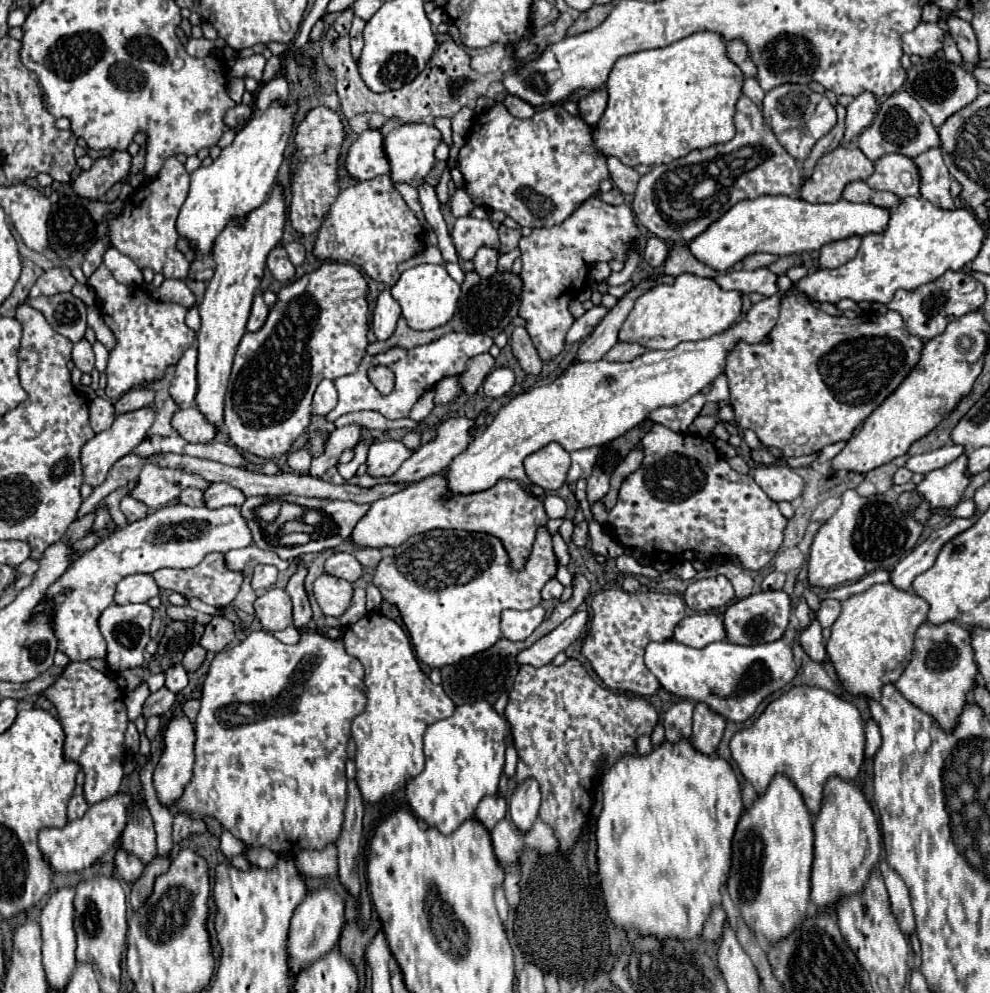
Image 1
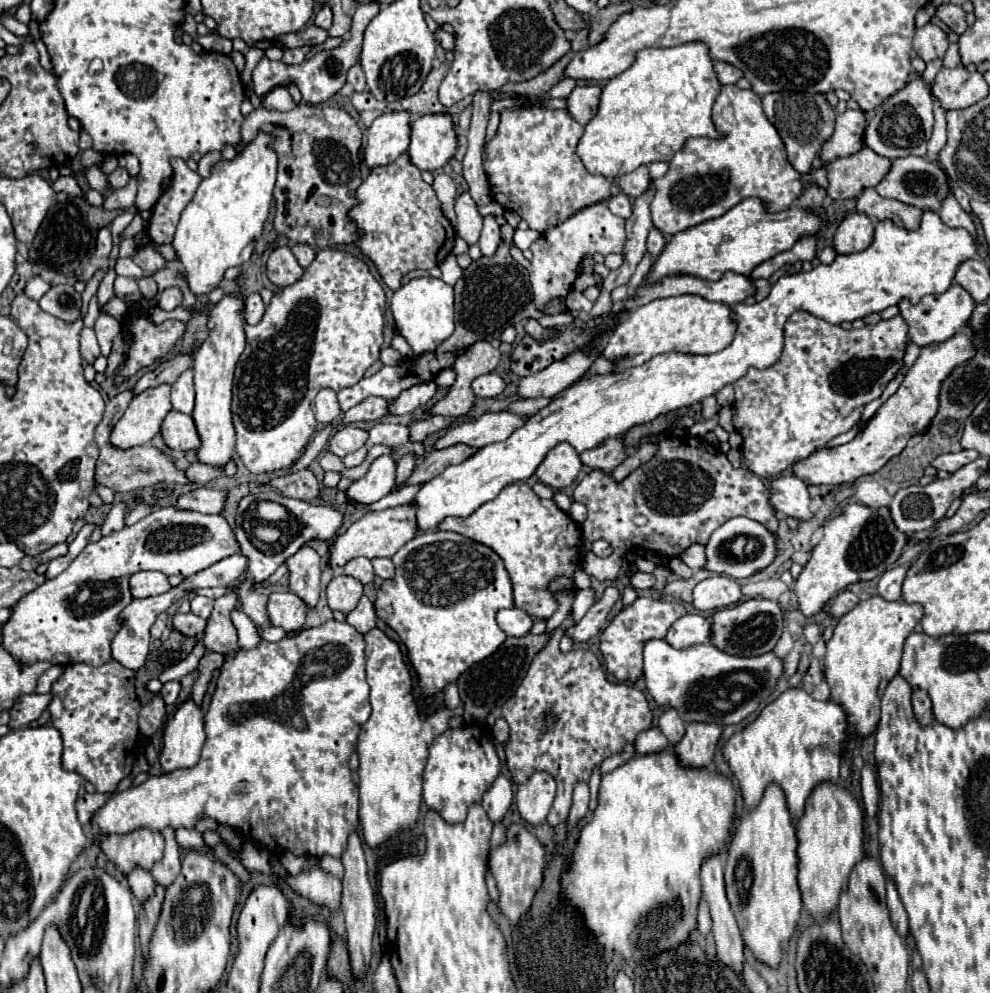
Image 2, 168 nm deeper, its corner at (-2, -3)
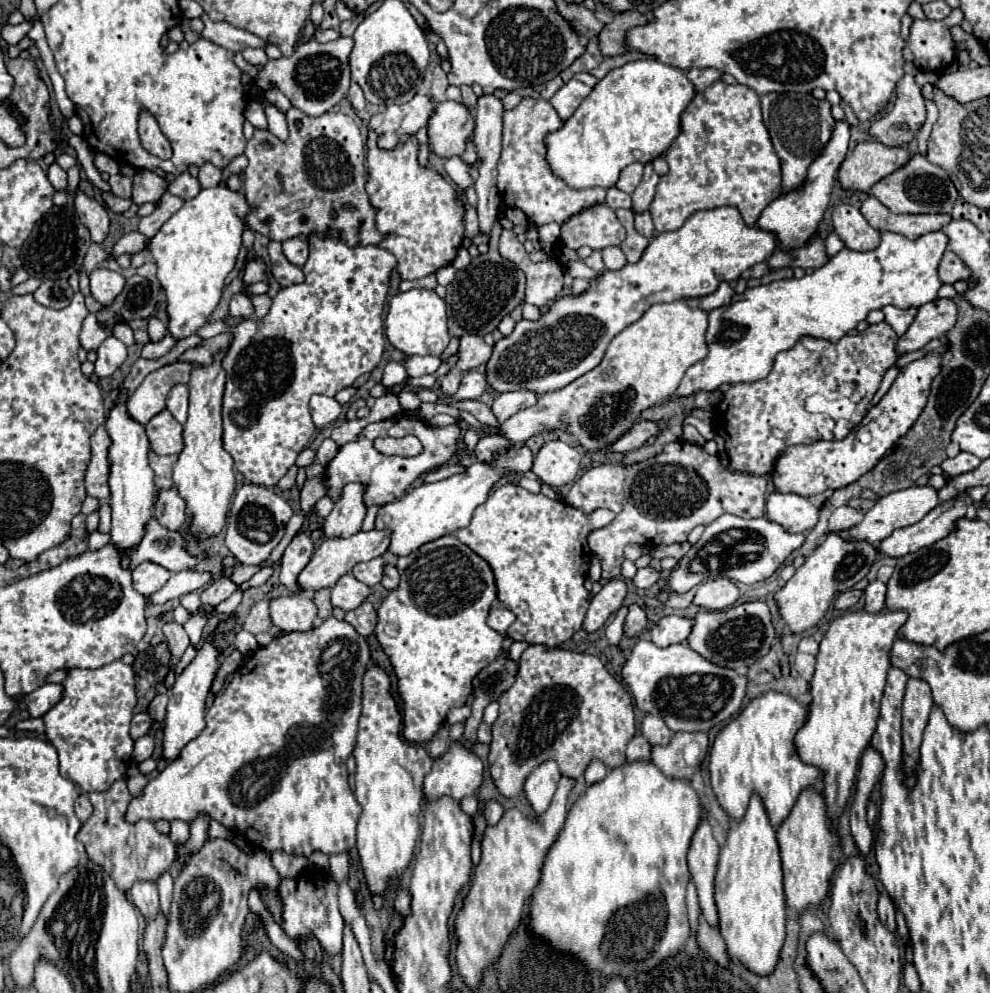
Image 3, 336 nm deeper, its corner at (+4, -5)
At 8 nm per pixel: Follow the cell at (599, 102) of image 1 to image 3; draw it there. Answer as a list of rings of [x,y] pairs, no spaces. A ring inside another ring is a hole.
[[[571,78],[565,86],[561,86],[555,92],[555,96],[549,102],[557,110],[561,120],[569,120],[575,114],[575,110],[579,108],[579,104],[589,96],[589,92],[591,92],[591,88],[587,84]]]

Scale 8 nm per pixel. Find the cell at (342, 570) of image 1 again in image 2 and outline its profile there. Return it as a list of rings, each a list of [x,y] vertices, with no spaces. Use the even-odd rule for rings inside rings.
[[[353,558],[351,562],[347,562],[347,564],[343,566],[343,574],[353,576],[353,578],[361,580],[363,584],[373,582],[373,578],[375,578],[373,564],[371,564],[369,558]]]

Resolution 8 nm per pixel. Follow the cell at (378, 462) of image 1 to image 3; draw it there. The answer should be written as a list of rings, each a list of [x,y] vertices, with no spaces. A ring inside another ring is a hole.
[[[351,482],[341,490],[341,498],[335,502],[331,514],[325,518],[325,536],[351,536],[361,530],[367,506],[363,494],[367,484]]]

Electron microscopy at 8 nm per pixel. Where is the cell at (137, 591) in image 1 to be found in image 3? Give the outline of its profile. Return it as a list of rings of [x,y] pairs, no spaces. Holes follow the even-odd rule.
[[[143,562],[133,570],[133,588],[143,594],[149,596],[157,590],[161,590],[165,586],[165,582],[169,580],[171,572],[167,572],[163,566],[153,564],[153,562]]]

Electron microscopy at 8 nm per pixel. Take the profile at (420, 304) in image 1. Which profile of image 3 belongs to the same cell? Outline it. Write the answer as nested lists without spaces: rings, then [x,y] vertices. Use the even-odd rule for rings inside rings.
[[[409,290],[397,292],[389,302],[389,312],[385,318],[385,334],[389,342],[401,350],[403,354],[419,354],[419,356],[441,356],[441,352],[449,344],[447,334],[447,306],[445,300],[435,294],[435,290]]]

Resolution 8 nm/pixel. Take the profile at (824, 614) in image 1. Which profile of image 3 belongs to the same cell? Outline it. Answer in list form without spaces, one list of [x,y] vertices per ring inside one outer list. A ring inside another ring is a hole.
[[[847,590],[847,592],[839,594],[839,596],[835,598],[835,608],[837,608],[837,610],[849,610],[851,606],[855,606],[855,604],[859,602],[859,596],[861,596],[861,594],[863,594],[861,590]]]

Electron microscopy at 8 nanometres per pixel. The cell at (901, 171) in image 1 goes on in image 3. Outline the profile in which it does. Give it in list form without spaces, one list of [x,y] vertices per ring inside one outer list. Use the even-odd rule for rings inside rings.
[[[911,154],[907,164],[895,170],[893,174],[889,174],[887,178],[879,180],[871,188],[871,194],[895,214],[905,214],[905,212],[907,214],[939,214],[939,212],[951,214],[953,202],[959,198],[947,172],[927,162],[927,158],[921,154]]]

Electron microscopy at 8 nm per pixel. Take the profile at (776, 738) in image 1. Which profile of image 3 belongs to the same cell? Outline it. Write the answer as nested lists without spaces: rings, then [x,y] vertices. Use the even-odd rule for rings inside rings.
[[[767,692],[751,700],[749,706],[717,734],[709,752],[711,786],[719,804],[731,818],[741,820],[745,816],[749,794],[755,790],[763,798],[771,824],[777,828],[789,816],[799,792],[821,778],[821,770],[803,764],[795,752],[793,740],[807,722],[807,716],[807,708],[795,698],[781,692]]]

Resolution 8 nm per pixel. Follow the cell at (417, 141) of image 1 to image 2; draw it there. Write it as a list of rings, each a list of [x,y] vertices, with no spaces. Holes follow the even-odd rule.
[[[425,114],[411,124],[409,158],[419,170],[439,170],[457,150],[457,132],[451,114]]]

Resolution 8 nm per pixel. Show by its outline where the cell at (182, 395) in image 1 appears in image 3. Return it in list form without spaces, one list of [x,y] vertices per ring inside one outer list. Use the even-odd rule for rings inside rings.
[[[177,384],[171,388],[169,396],[167,396],[167,410],[181,422],[185,424],[187,420],[187,396],[189,396],[189,390],[187,390],[187,384]]]

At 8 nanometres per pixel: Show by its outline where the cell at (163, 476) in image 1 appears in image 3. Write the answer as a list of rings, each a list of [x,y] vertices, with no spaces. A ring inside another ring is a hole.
[[[95,530],[95,532],[91,532],[89,538],[87,538],[87,546],[89,546],[89,550],[99,550],[99,548],[103,548],[109,540],[111,540],[111,534]]]

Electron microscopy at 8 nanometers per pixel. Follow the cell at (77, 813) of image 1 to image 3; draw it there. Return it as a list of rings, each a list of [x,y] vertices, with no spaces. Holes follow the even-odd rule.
[[[81,794],[81,796],[77,798],[77,802],[75,802],[75,814],[77,814],[77,818],[79,818],[81,822],[85,822],[85,820],[91,816],[91,812],[93,812],[93,804],[89,802],[87,794]]]

